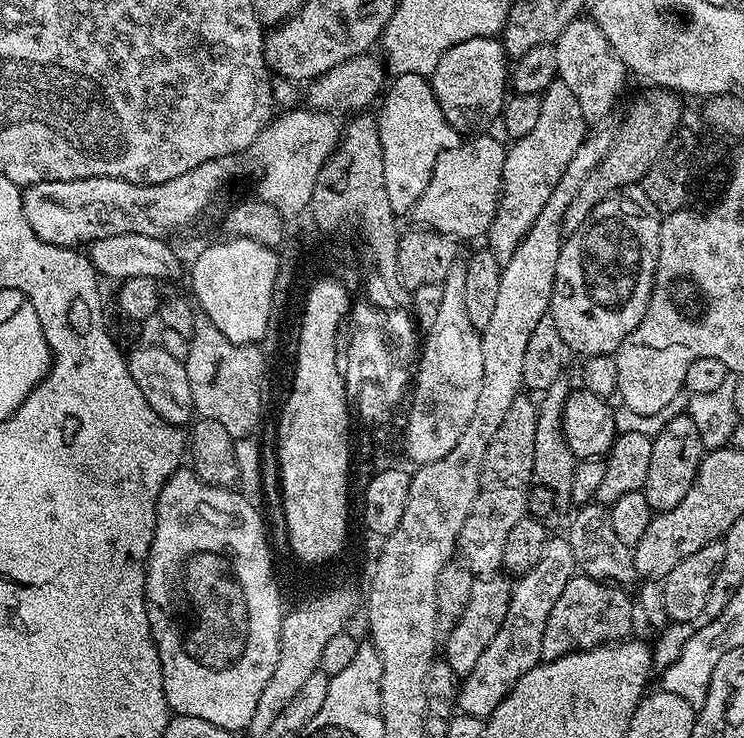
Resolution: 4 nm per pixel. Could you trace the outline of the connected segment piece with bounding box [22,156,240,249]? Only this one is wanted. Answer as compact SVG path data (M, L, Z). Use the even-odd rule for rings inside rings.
M223 156L210 162L202 162L202 166L194 166L194 170L161 184L135 184L122 178L105 176L29 184L22 192L22 210L26 214L26 222L30 222L30 230L34 230L34 234L38 234L42 242L50 242L63 248L91 246L94 241L110 238L114 234L146 234L164 238L169 235L167 232L176 232L179 228L194 223L211 206L220 187L239 170L238 161L236 156Z

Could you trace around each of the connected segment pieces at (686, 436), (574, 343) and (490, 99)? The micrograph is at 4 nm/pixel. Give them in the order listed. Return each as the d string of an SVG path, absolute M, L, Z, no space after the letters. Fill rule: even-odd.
M687 414L673 417L665 423L660 433L652 437L650 470L646 473L646 482L642 490L646 494L646 502L650 502L653 513L674 510L674 506L678 506L678 502L686 498L686 490L690 490L705 455L702 438L698 438L698 426L694 426Z
M629 186L613 192L611 196L607 196L602 202L598 202L598 206L594 206L590 218L586 218L586 222L582 222L582 226L578 226L578 230L574 230L574 234L565 239L562 250L558 254L558 270L554 274L554 290L552 291L550 314L554 318L554 326L558 326L558 334L562 334L562 342L566 342L566 346L573 353L581 352L581 357L584 358L611 356L615 353L618 345L638 326L638 322L642 322L642 318L648 312L648 303L652 297L652 286L656 282L661 219L662 213L654 206L654 202L650 202L650 198L646 198L643 187Z
M479 36L466 42L458 42L458 46L450 46L442 58L438 58L438 66L434 66L432 75L434 98L438 98L438 106L442 106L442 114L446 114L446 122L454 126L461 137L471 138L489 131L492 123L501 119L504 111L506 93L510 88L510 58L504 52L503 43L496 36Z

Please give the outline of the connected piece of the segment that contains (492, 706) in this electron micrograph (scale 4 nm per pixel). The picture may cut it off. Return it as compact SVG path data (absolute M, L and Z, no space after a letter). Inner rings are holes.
M553 535L546 542L546 550L542 550L542 558L538 558L538 563L530 566L525 576L513 583L510 610L506 610L506 618L502 618L498 634L494 634L490 646L482 650L474 670L463 677L458 688L458 708L463 715L481 718L491 716L518 678L522 678L522 674L529 672L535 664L541 663L542 630L546 630L546 618L550 618L550 610L554 602L558 602L558 594L562 594L566 582L570 582L574 575L577 575L577 570L570 542L563 535Z

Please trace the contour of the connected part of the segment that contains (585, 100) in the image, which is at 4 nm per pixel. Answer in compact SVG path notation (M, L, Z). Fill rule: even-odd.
M577 18L570 22L570 26L562 30L555 46L558 54L558 79L570 86L589 125L603 125L600 123L615 110L624 92L624 63L618 54L614 54L610 42L606 42L606 34L602 34L602 30L590 18Z

